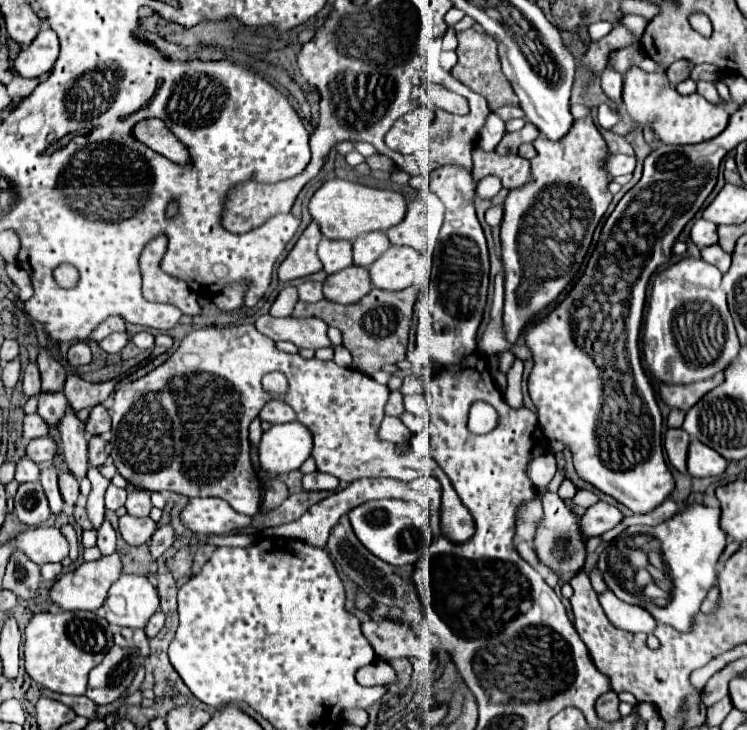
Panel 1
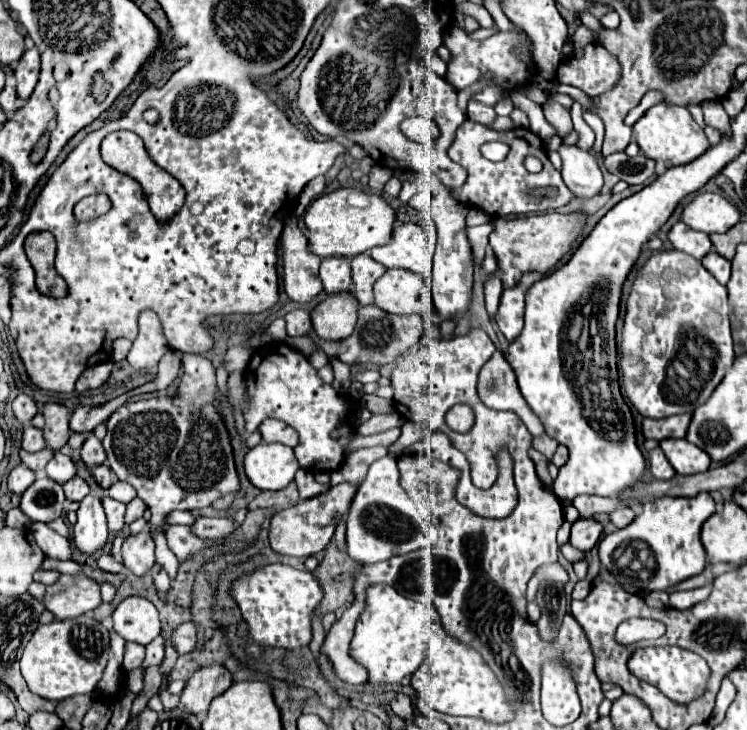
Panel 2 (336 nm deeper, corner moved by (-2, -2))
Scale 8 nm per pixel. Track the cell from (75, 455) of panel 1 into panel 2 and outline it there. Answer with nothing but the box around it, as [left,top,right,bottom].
[70,494,108,556]

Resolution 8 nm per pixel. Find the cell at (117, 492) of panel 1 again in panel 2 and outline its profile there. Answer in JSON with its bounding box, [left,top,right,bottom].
[102,496,126,532]

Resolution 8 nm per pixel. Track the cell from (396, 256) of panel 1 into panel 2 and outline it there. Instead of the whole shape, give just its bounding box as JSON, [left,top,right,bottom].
[374,270,424,316]

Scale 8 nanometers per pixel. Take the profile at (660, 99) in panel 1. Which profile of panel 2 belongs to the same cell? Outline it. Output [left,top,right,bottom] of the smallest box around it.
[632,102,710,168]

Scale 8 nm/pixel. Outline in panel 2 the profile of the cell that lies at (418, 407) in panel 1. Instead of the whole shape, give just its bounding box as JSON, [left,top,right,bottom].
[388,420,424,456]

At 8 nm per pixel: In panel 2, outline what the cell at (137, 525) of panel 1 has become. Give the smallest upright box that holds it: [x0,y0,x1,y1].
[122,532,154,576]

